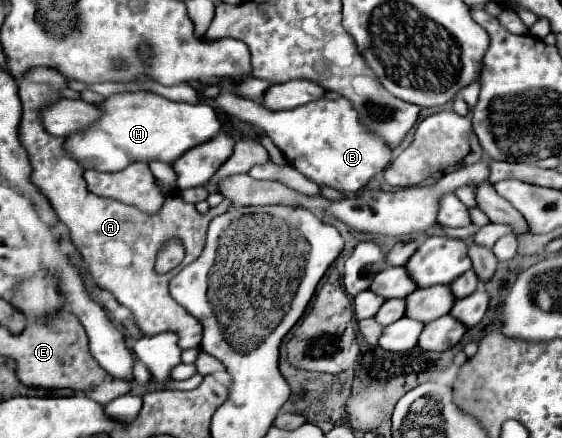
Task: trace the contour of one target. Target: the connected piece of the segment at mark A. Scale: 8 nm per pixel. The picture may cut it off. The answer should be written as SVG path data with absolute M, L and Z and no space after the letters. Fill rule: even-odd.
M29 68L25 78L19 84L19 98L23 102L23 120L19 128L21 142L29 152L29 160L33 166L31 180L33 184L49 198L57 218L69 228L71 240L87 262L87 270L95 284L103 290L109 290L119 304L127 306L133 312L135 324L143 336L153 336L161 332L179 334L179 346L183 350L199 346L203 338L203 326L197 318L193 318L183 306L179 306L169 294L169 280L177 270L185 268L193 260L199 258L205 246L205 232L211 218L221 216L233 208L233 202L221 202L211 208L207 214L199 214L193 204L181 200L177 192L169 192L161 188L167 196L163 208L155 216L147 216L133 206L125 206L111 198L101 198L91 194L83 180L83 168L63 150L63 138L49 136L39 124L39 108L47 102L59 98L59 88L65 86L65 78L53 68ZM169 238L181 238L185 244L183 262L167 272L157 274L153 264L161 244Z

